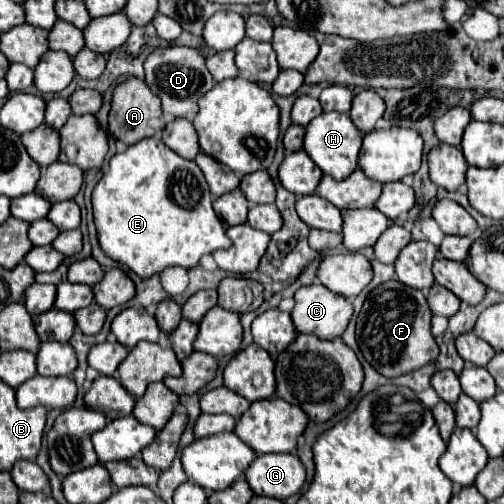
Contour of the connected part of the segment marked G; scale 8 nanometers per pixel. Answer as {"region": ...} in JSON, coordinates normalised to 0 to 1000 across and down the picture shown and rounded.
{"region":[[[579,899],[512,903],[484,938],[504,982],[567,990],[595,974],[607,935],[595,911]]]}

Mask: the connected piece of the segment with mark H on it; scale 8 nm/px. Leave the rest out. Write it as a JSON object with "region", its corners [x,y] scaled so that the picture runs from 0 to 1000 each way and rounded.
{"region":[[[635,224],[607,248],[603,268],[603,300],[615,315],[663,355],[683,355],[710,331],[710,304],[714,304],[714,264],[702,252],[690,224]]]}

